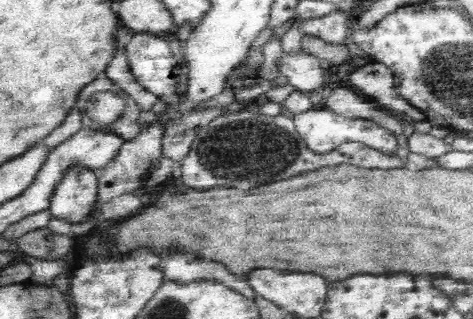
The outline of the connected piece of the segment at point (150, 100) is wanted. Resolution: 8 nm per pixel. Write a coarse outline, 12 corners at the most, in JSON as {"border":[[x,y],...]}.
{"border":[[123,34],[110,36],[113,47],[103,75],[124,90],[141,109],[157,95],[137,82],[129,66]]}

